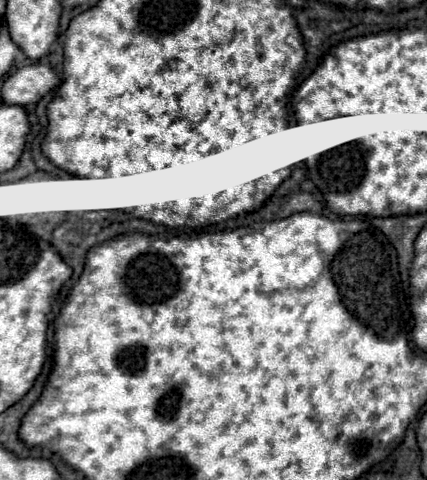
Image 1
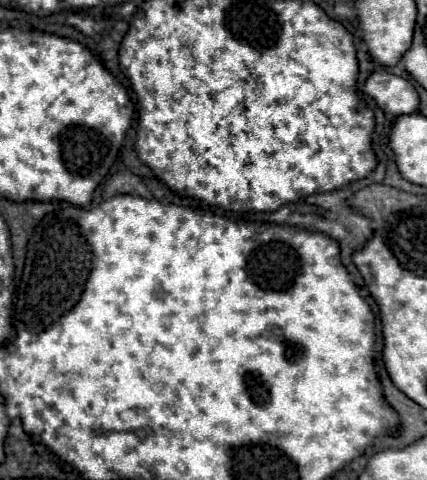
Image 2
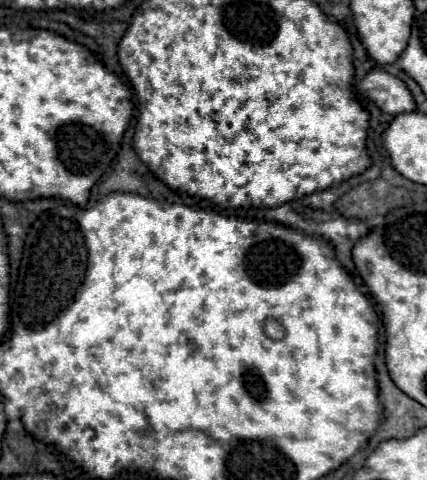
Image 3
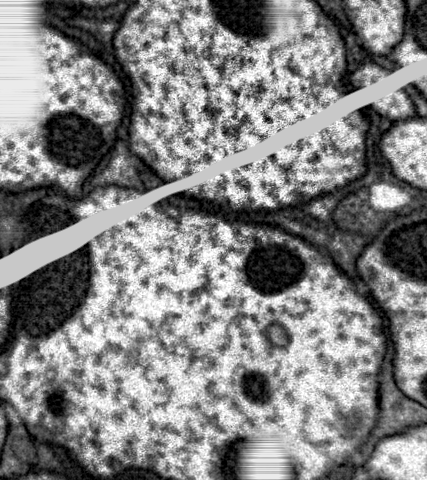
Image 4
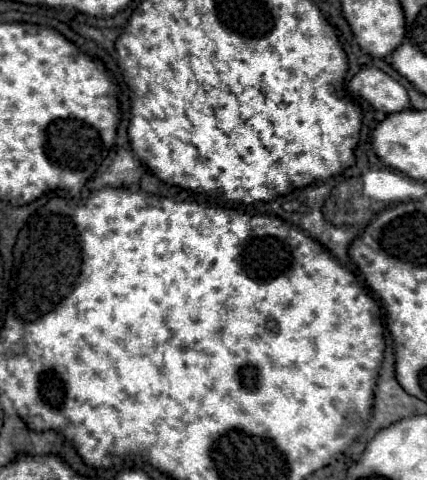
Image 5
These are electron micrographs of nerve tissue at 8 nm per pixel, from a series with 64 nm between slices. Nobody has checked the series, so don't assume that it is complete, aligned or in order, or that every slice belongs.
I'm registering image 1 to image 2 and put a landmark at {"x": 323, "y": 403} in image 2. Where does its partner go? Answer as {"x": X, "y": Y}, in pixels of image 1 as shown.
{"x": 104, "y": 410}

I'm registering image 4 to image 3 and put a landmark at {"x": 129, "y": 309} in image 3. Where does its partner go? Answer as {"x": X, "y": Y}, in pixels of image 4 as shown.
{"x": 134, "y": 319}

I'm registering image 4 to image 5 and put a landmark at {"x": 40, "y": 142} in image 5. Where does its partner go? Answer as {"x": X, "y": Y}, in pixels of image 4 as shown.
{"x": 37, "y": 136}

